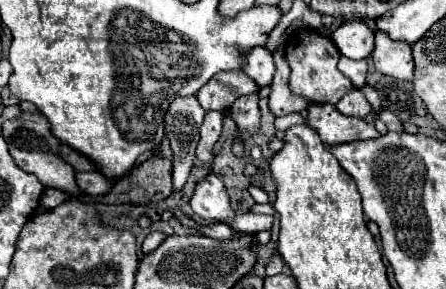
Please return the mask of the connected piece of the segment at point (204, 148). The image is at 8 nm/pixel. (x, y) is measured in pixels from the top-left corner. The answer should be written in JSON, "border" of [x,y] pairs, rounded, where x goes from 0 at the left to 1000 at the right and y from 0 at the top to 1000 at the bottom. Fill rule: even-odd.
{"border":[[[464,384],[451,433],[451,488],[442,502],[442,543],[464,564],[464,536],[478,536],[478,502],[491,488],[500,446],[500,398],[491,384]]]}

